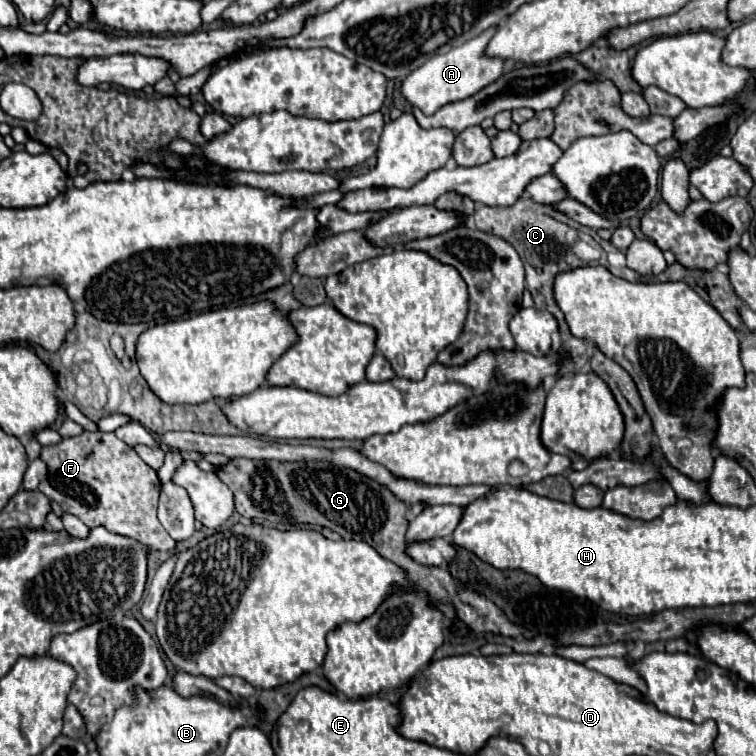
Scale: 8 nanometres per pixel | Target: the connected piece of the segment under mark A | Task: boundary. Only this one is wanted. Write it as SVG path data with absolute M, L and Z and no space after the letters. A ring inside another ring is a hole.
M496 26L490 30L484 30L480 36L464 42L462 46L456 46L454 50L446 54L436 54L428 62L424 62L420 68L416 68L402 84L402 94L404 98L420 108L426 116L434 114L442 106L450 102L458 102L464 98L470 98L478 90L486 88L490 82L496 82L504 74L504 60L502 58L490 58L486 56L486 44L494 36Z

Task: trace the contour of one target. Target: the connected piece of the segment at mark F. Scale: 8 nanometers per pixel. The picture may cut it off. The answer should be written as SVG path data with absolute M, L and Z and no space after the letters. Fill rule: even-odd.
M82 432L74 438L64 438L56 446L44 446L40 458L48 464L48 476L40 482L40 492L74 514L86 526L104 526L106 530L134 538L148 546L150 552L174 550L178 544L162 530L156 518L160 480L126 442L114 432Z

